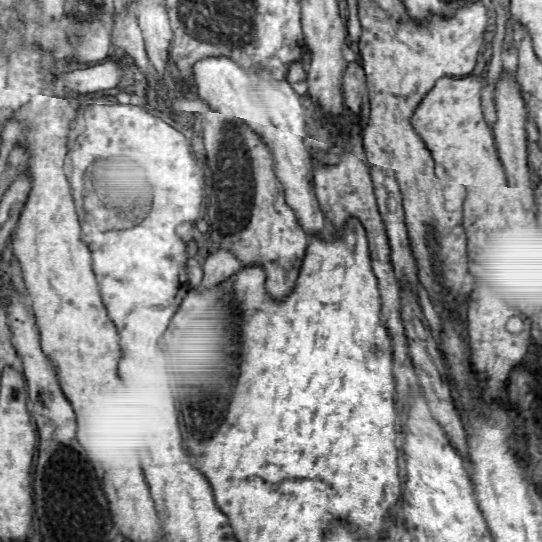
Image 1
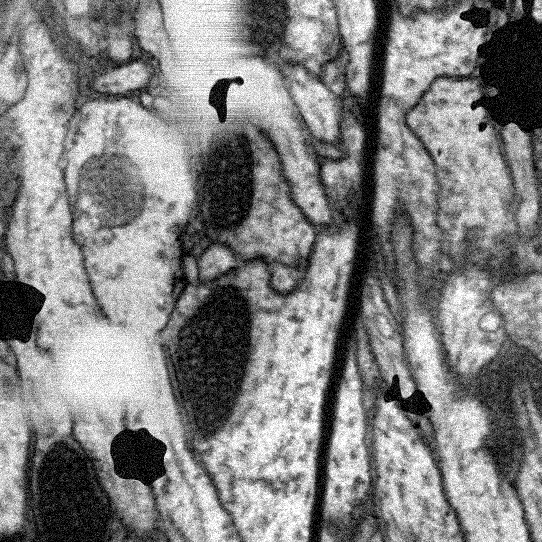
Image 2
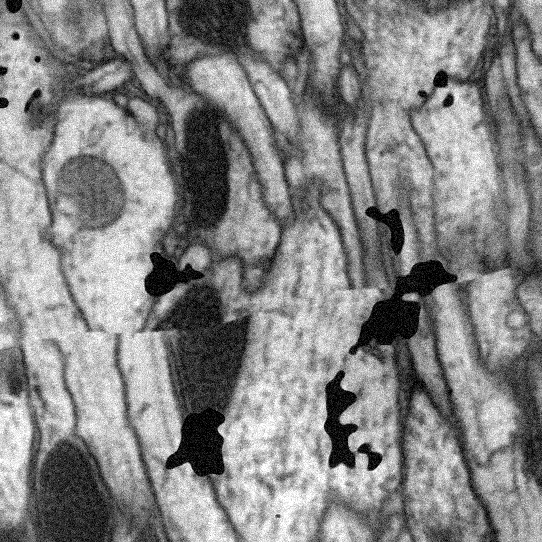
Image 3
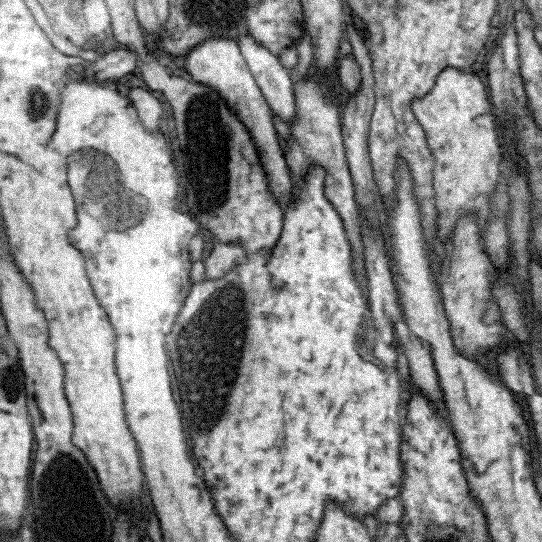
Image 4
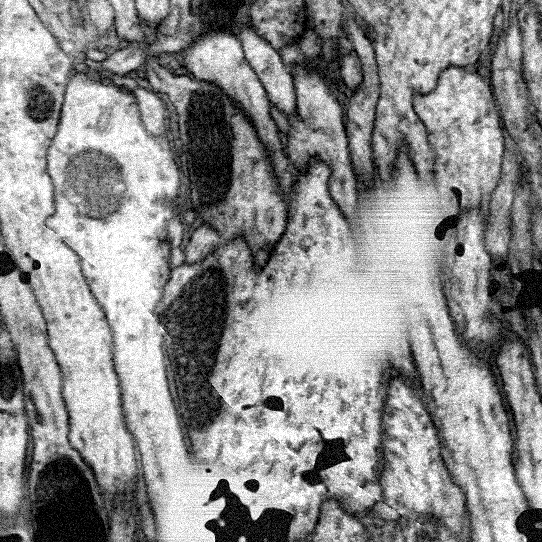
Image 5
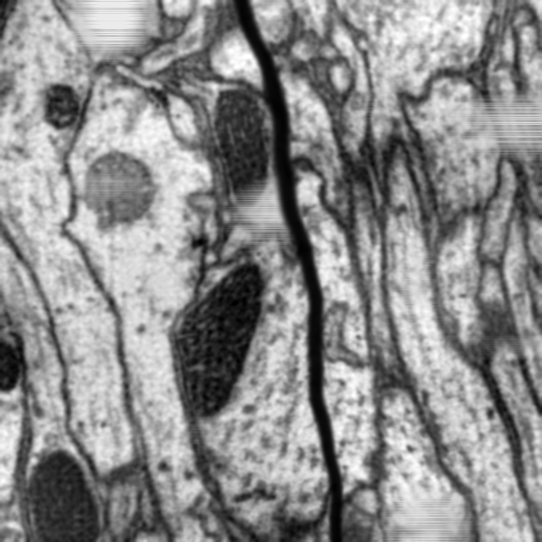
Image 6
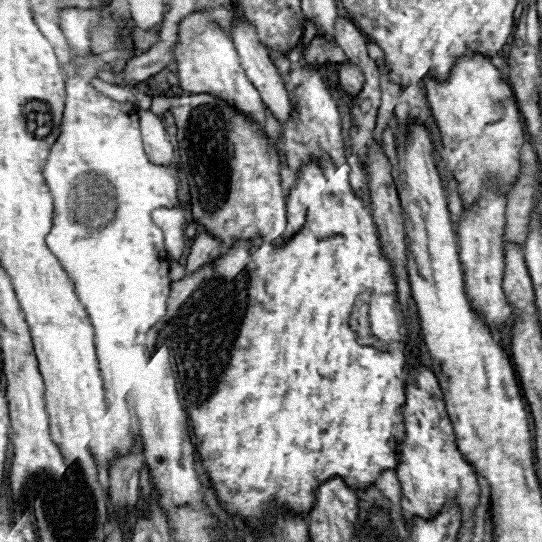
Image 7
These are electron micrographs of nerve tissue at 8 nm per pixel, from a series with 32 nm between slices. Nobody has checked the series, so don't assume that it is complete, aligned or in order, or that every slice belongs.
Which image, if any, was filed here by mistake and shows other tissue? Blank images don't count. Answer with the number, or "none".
none

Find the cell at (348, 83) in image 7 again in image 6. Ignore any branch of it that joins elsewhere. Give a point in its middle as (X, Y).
(341, 76)

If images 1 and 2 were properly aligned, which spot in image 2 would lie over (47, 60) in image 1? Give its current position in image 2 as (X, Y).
(71, 63)

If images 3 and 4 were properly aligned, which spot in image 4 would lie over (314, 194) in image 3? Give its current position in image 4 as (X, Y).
(316, 185)

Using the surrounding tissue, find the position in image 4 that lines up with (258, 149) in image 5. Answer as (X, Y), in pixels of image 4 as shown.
(255, 149)

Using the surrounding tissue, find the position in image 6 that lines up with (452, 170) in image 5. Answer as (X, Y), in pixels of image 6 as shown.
(449, 178)

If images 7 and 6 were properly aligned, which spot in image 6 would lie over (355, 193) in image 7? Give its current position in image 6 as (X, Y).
(331, 206)

